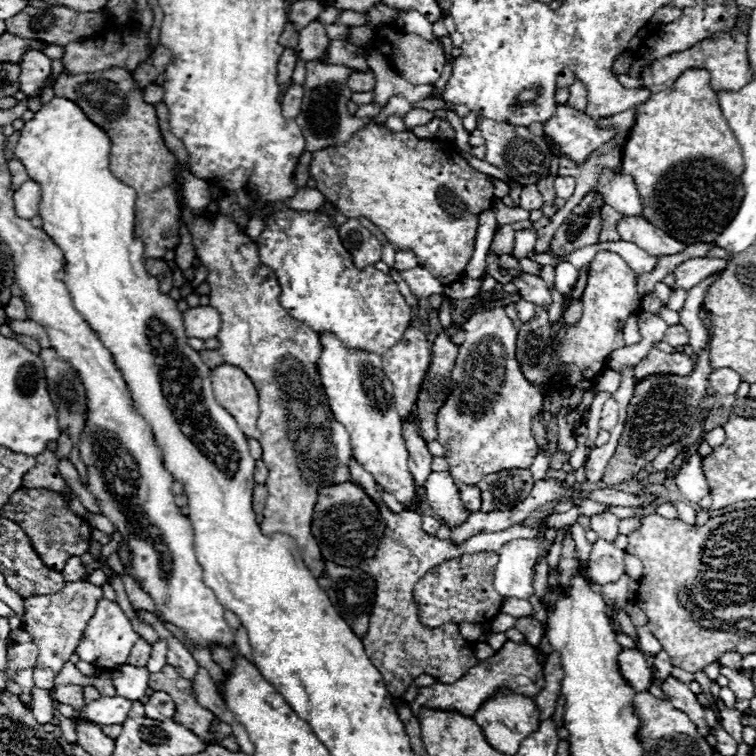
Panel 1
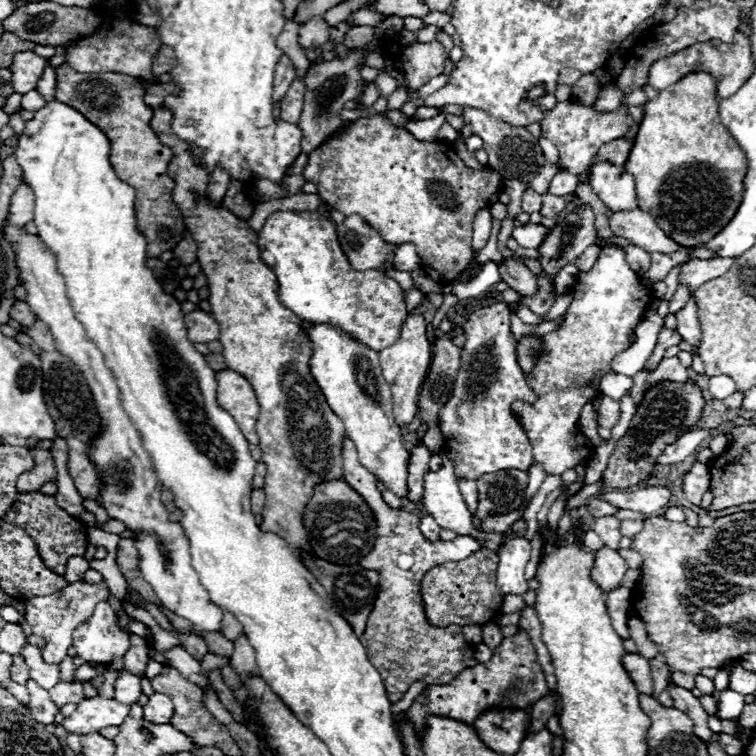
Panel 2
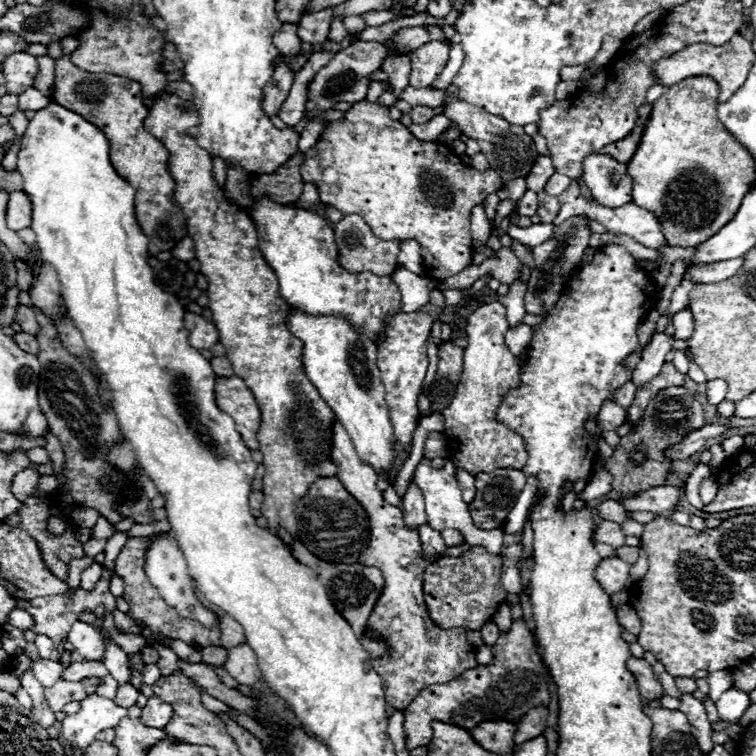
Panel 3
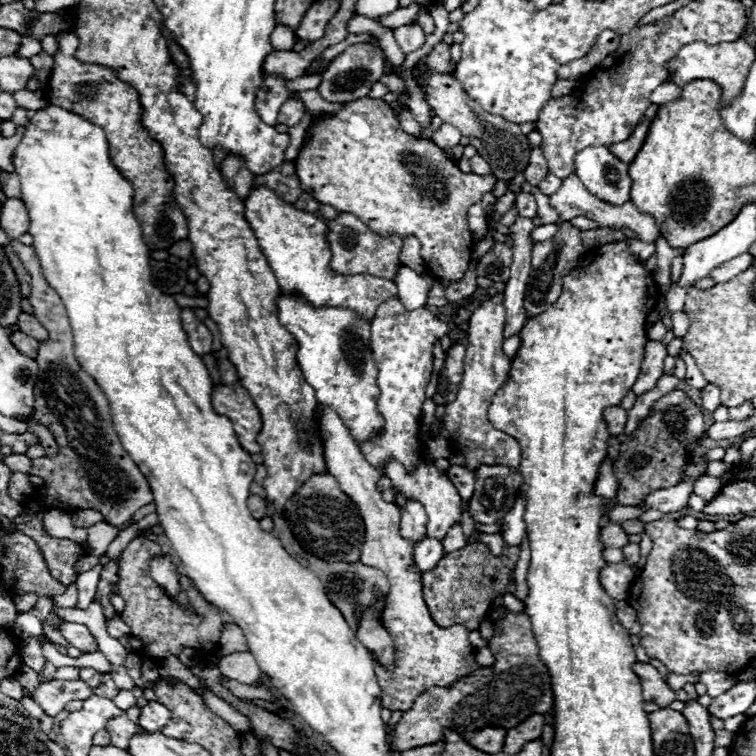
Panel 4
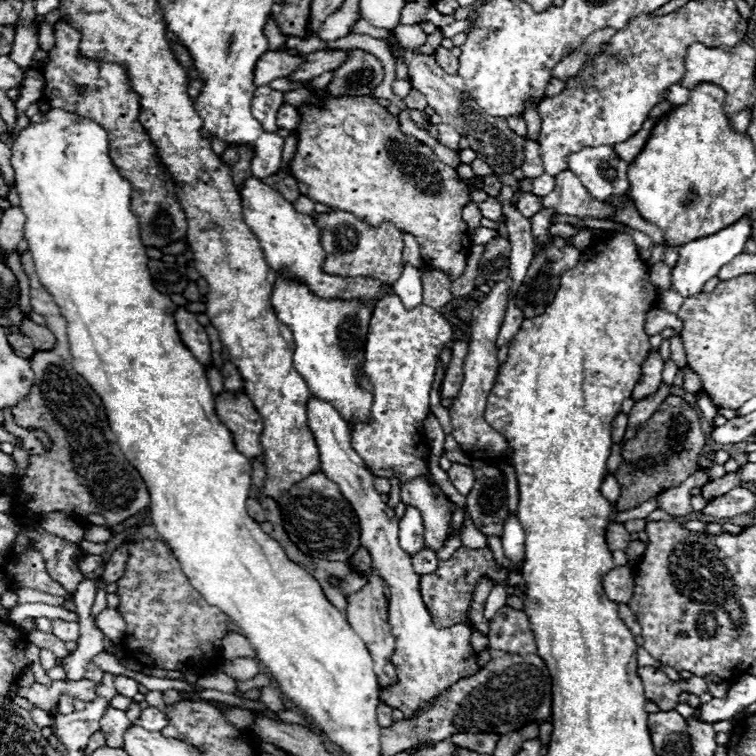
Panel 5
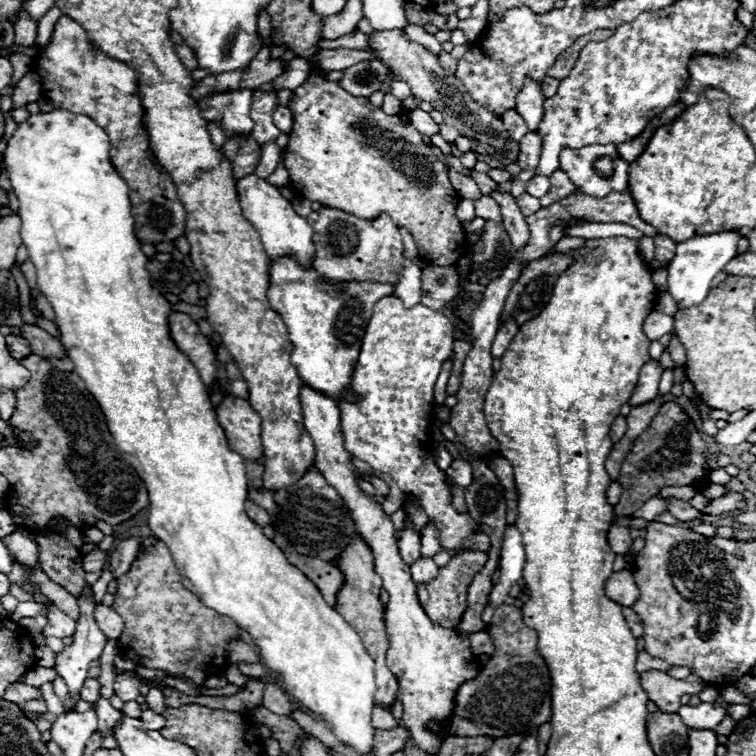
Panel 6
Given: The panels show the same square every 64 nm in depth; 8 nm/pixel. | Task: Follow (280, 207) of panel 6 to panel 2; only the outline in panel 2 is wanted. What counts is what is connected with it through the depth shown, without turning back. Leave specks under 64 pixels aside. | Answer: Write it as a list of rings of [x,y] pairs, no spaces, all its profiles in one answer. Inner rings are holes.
[[[272,212],[258,232],[260,258],[274,270],[280,282],[280,300],[298,318],[340,326],[352,338],[380,352],[394,344],[408,316],[402,288],[378,270],[354,270],[342,252],[336,226],[318,212]]]

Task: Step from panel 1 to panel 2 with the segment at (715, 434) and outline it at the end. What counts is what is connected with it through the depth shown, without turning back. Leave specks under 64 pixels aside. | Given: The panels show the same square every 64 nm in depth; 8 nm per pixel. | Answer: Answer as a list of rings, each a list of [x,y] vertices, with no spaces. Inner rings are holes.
[[[724,434],[712,435],[708,441],[708,448],[712,450],[714,458],[725,452],[726,449],[726,436]]]

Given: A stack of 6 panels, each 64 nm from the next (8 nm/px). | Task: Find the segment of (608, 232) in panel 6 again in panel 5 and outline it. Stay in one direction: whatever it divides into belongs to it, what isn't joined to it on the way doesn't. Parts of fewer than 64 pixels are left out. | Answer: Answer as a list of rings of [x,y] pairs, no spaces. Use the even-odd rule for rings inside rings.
[[[560,222],[560,224],[554,224],[554,226],[550,228],[550,232],[556,234],[556,236],[562,236],[562,238],[572,238],[572,236],[576,236],[576,234],[582,232],[582,230],[580,230],[580,228],[574,228],[574,226],[570,226],[570,224]]]

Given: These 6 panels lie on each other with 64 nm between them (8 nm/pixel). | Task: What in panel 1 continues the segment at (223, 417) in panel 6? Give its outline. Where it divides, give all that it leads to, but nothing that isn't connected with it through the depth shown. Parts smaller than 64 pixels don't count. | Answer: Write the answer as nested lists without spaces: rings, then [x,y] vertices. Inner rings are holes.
[[[222,364],[212,368],[212,386],[218,398],[218,404],[224,406],[238,422],[240,430],[254,440],[260,440],[260,430],[256,428],[258,420],[258,392],[252,380],[236,366]]]

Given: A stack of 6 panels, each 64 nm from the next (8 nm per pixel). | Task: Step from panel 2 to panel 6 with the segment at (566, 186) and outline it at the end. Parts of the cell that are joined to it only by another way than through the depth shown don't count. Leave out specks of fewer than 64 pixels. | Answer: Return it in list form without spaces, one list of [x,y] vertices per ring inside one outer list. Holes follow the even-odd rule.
[[[534,176],[534,178],[530,178],[528,184],[526,184],[526,192],[528,192],[530,196],[534,196],[534,198],[544,196],[544,194],[548,192],[548,188],[550,188],[550,182],[548,182],[546,176]]]

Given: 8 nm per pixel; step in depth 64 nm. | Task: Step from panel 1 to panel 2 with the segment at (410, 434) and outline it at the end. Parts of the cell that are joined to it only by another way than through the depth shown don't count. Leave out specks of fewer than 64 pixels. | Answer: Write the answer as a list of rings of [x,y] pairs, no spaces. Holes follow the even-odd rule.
[[[414,446],[412,454],[410,454],[410,466],[408,466],[408,502],[410,504],[422,504],[422,476],[428,470],[428,460],[430,454],[426,450],[426,446]]]

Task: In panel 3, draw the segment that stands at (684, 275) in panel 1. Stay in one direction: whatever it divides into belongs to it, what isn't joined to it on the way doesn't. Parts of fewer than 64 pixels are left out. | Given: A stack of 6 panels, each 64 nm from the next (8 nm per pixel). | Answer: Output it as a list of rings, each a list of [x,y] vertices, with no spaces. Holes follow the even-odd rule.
[[[736,258],[730,262],[716,262],[710,266],[688,270],[686,278],[690,278],[692,282],[722,282],[732,278],[742,264],[744,264],[744,258]]]

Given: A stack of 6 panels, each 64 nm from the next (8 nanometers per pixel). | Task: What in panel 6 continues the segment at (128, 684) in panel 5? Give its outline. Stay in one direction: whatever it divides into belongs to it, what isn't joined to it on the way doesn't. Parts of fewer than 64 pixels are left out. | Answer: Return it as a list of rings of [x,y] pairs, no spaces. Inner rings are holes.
[[[116,676],[114,682],[114,694],[118,694],[124,702],[136,700],[140,696],[140,682],[137,678],[132,676]]]

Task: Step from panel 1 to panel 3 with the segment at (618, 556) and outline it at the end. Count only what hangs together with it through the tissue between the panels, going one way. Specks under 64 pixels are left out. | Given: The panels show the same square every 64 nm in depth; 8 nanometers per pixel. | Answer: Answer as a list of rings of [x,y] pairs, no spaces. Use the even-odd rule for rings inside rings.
[[[608,558],[602,560],[594,572],[598,584],[608,592],[616,594],[622,590],[628,590],[628,578],[630,578],[630,564],[626,564],[620,558]]]

